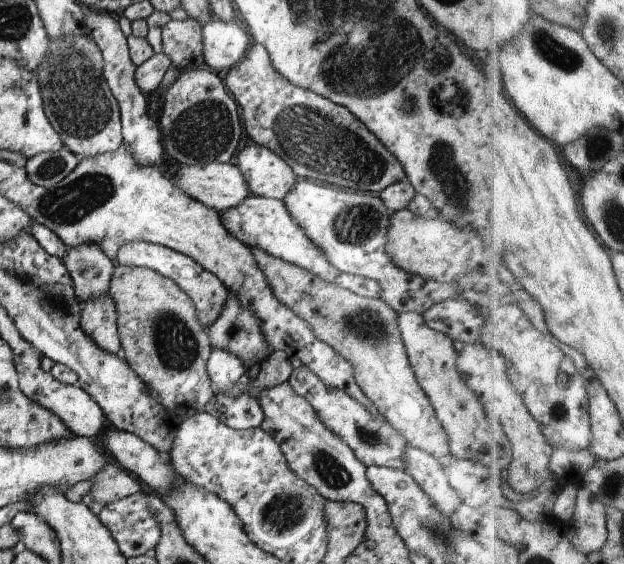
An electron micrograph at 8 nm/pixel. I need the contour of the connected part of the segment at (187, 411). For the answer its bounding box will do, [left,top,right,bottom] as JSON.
[109,265,215,423]

